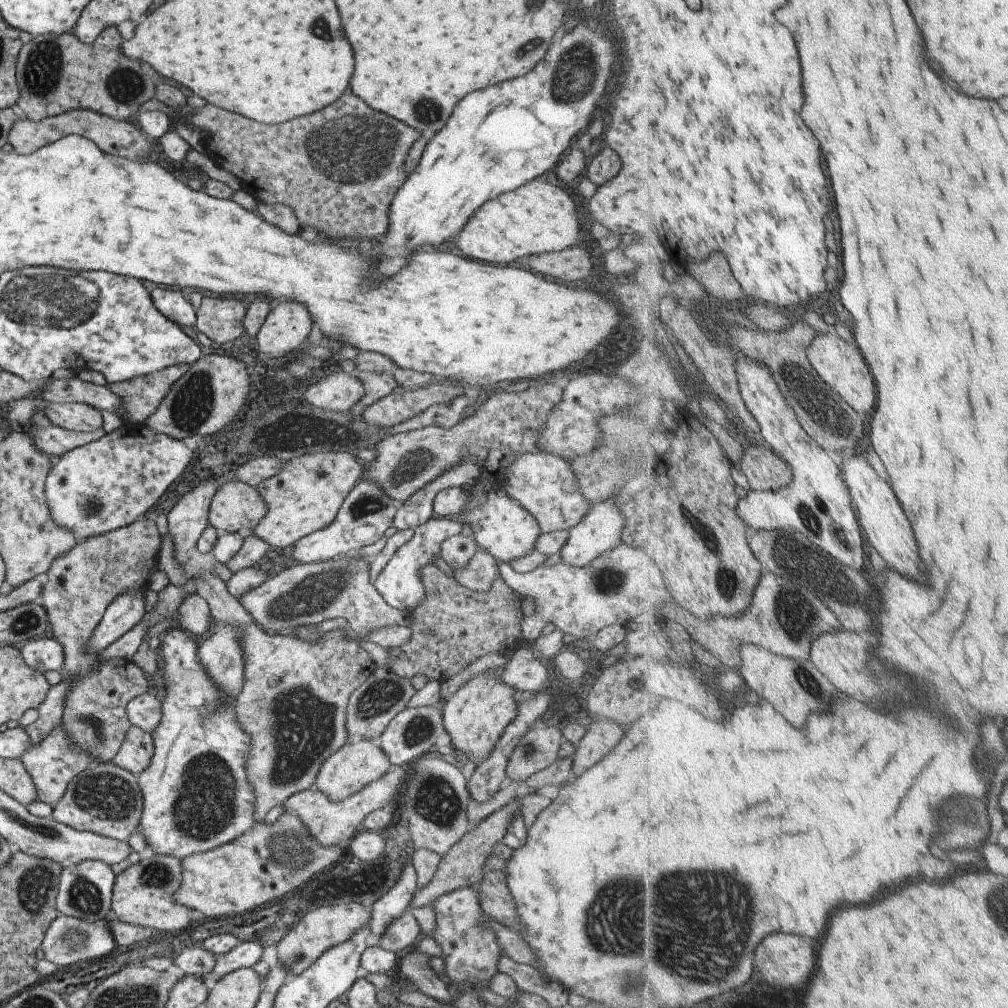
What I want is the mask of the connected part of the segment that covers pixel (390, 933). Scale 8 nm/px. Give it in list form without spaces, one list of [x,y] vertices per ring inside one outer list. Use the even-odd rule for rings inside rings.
[[[407,910],[395,922],[389,924],[387,932],[379,936],[376,946],[400,955],[407,946],[415,943],[415,938],[420,931],[417,921]]]

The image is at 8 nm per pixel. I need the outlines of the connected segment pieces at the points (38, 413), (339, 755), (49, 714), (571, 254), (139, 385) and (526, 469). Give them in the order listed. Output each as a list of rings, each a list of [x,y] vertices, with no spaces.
[[[40,401],[35,404],[31,420],[29,420],[31,430],[25,436],[31,438],[33,448],[37,448],[39,452],[47,454],[53,460],[73,448],[84,446],[106,434],[102,428],[91,433],[59,428],[47,420],[45,408],[47,408],[45,402]]]
[[[355,738],[346,741],[321,762],[313,787],[323,792],[329,800],[339,802],[361,790],[365,784],[370,784],[383,776],[390,765],[390,761],[379,748],[375,738]]]
[[[61,677],[57,684],[49,686],[43,702],[37,706],[37,719],[27,726],[21,726],[29,736],[30,745],[39,744],[39,740],[43,740],[43,736],[47,736],[47,732],[51,732],[53,724],[57,724],[61,719],[63,700],[65,700],[71,684],[75,684],[73,680],[77,680],[77,678]]]
[[[579,246],[567,248],[563,252],[555,252],[555,254],[529,256],[527,264],[533,272],[539,272],[539,274],[549,276],[559,282],[575,282],[575,280],[589,278],[591,270],[593,270],[587,250],[583,250]]]
[[[177,364],[153,372],[149,376],[135,376],[117,384],[108,384],[108,390],[121,398],[121,414],[129,423],[143,423],[159,406],[167,390],[183,376],[188,366]]]
[[[547,453],[521,454],[503,468],[503,485],[506,494],[515,500],[535,520],[540,533],[569,531],[585,514],[588,502],[575,486],[574,472],[562,458]]]

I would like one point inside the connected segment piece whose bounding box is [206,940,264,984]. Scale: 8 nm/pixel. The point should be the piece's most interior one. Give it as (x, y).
(245, 954)

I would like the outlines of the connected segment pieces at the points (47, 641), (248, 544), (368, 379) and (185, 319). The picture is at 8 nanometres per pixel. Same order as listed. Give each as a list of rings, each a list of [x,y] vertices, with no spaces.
[[[48,634],[27,640],[18,649],[25,665],[41,675],[51,670],[60,672],[64,667],[63,648]]]
[[[246,532],[237,554],[223,565],[230,574],[235,574],[241,570],[257,568],[257,564],[260,564],[271,552],[269,544],[263,544],[263,540],[259,540],[255,534]]]
[[[354,372],[354,374],[361,380],[364,389],[363,396],[355,402],[352,411],[350,411],[355,415],[361,414],[373,402],[377,402],[377,400],[381,400],[386,395],[398,391],[398,385],[389,374],[373,374],[373,372]]]
[[[153,288],[150,300],[155,309],[167,320],[180,326],[194,326],[196,316],[188,300],[183,298],[179,290],[171,288]]]

